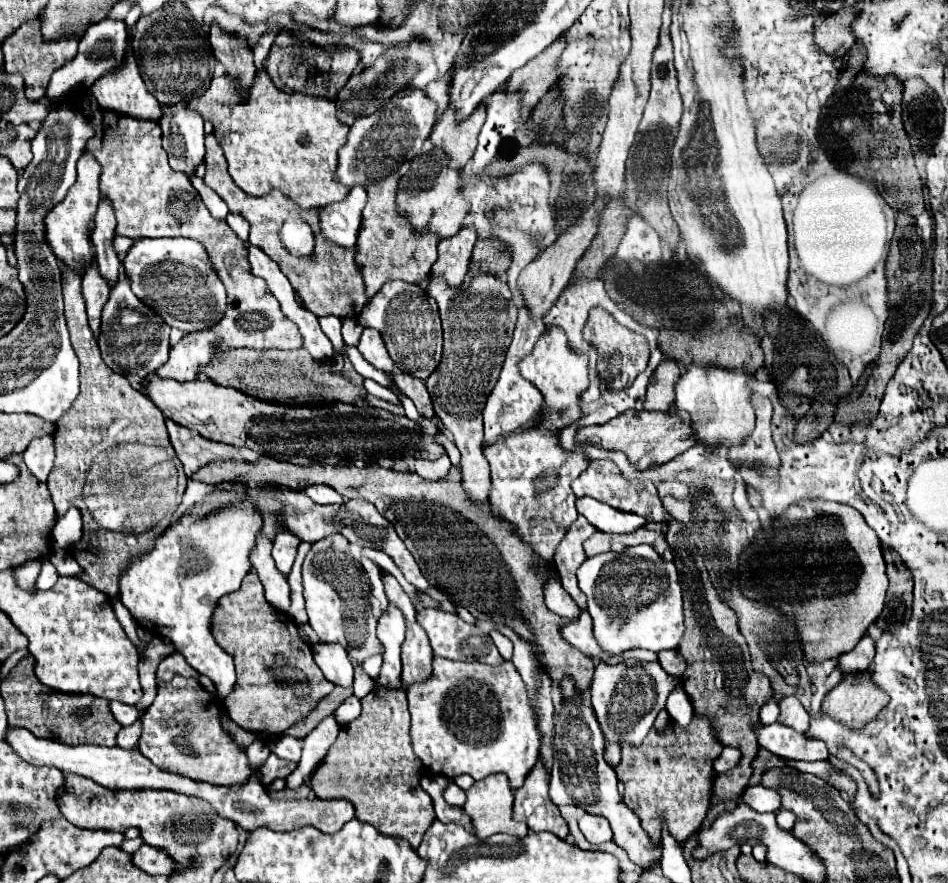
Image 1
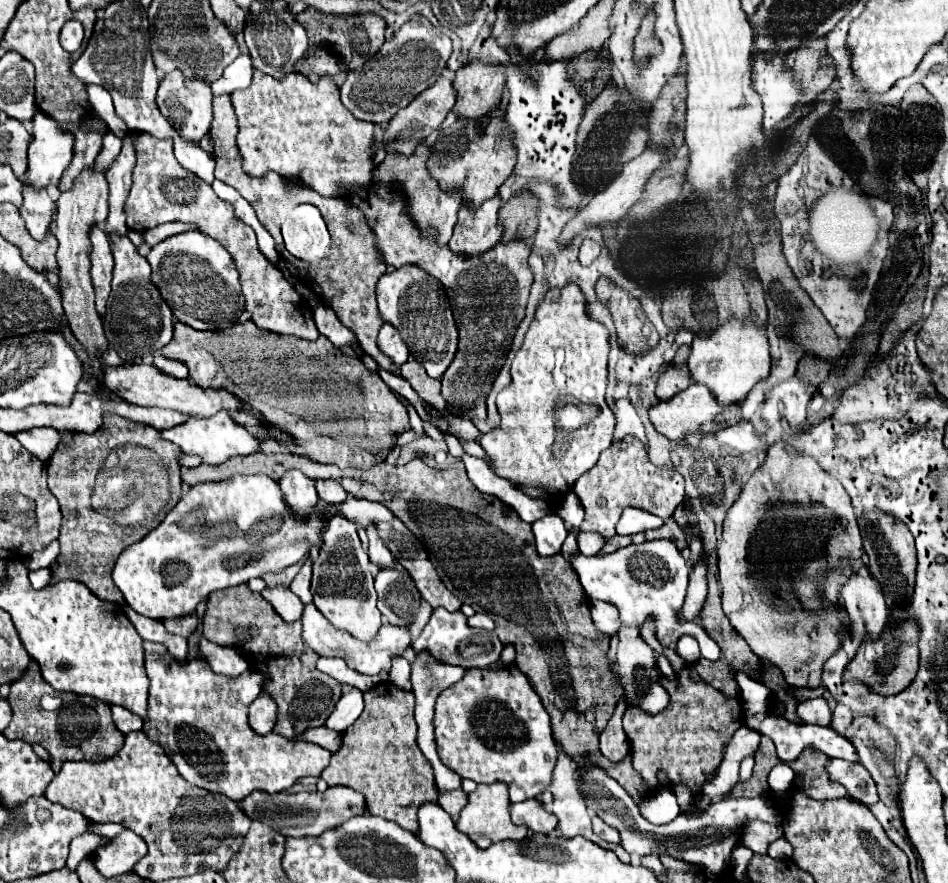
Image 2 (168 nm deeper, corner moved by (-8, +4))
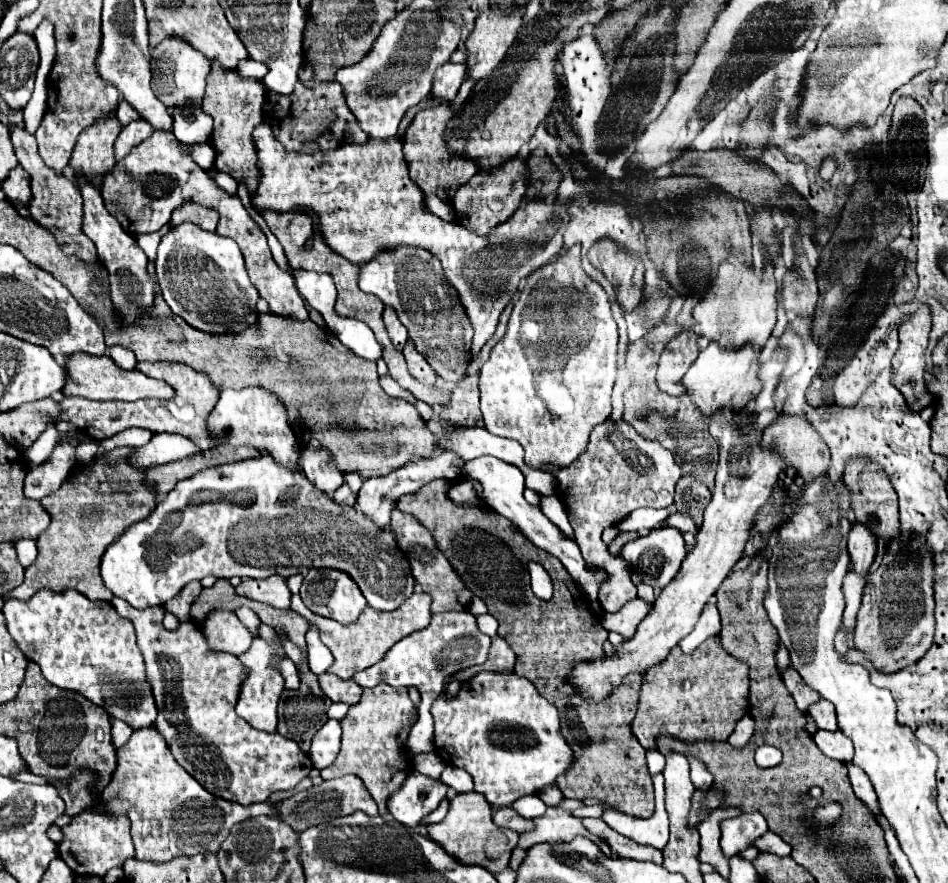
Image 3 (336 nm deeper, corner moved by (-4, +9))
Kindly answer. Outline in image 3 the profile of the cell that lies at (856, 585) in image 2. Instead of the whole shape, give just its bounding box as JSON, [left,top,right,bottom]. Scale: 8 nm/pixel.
[848,524,876,580]

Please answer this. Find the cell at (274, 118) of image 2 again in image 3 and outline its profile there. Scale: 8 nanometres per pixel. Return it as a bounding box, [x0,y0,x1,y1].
[262,80,368,152]

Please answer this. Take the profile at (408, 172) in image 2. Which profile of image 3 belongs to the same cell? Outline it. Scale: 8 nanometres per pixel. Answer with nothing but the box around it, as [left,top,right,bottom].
[402,104,478,202]

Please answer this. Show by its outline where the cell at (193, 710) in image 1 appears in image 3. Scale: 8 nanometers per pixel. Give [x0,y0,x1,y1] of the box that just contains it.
[112,598,314,806]

